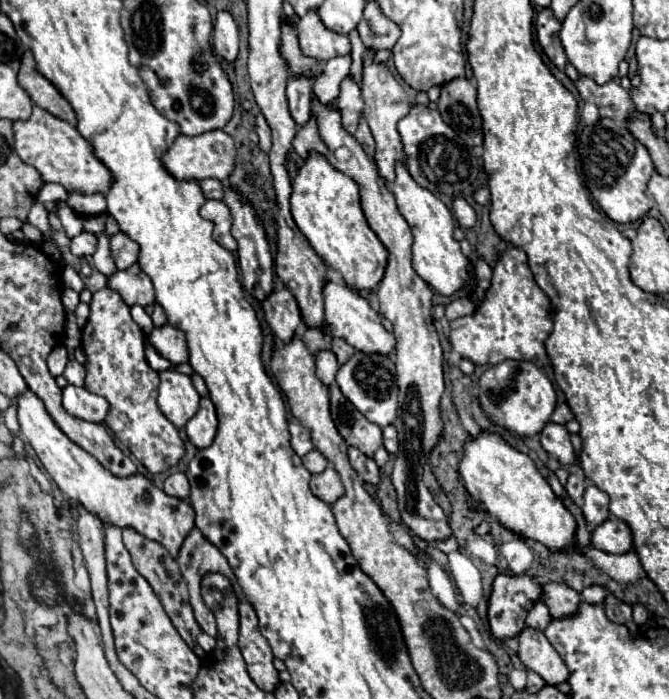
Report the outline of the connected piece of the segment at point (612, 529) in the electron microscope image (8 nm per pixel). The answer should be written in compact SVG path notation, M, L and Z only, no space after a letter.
M611 517L593 531L591 545L605 553L623 555L633 547L633 535L625 521Z

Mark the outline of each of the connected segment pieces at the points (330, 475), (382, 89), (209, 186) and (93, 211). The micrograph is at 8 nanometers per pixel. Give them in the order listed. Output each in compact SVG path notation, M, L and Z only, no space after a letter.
M327 467L323 473L313 475L311 491L313 491L315 497L319 497L321 501L325 501L329 505L335 503L337 499L341 499L343 493L345 493L341 477L339 477L339 473L333 467Z
M367 51L365 65L363 65L363 81L361 81L361 95L363 95L363 103L365 103L363 111L365 111L365 119L369 123L369 129L373 133L373 139L375 139L375 163L377 163L379 175L387 185L391 185L395 179L395 165L399 161L401 163L405 161L401 137L397 133L397 123L399 123L399 119L403 119L409 113L413 103L411 103L409 95L405 93L405 89L391 75L387 65L373 63L373 55L375 55L373 51Z
M203 179L201 181L201 189L203 189L205 199L221 199L223 197L221 187L223 187L223 183L217 179Z
M67 191L65 203L67 203L67 205L75 211L75 215L79 215L79 217L93 217L93 215L103 215L103 213L107 213L105 197L103 197L101 193L83 195L83 193Z

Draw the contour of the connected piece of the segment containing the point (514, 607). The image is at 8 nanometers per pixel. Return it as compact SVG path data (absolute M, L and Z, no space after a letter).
M499 573L493 579L493 589L487 603L489 627L493 637L507 639L517 637L525 627L525 613L539 601L541 583L529 575Z

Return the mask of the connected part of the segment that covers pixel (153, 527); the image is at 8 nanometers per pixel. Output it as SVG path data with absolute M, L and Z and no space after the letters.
M23 391L15 399L17 417L21 425L21 433L27 443L35 449L47 473L55 479L59 489L69 497L77 499L87 511L95 513L99 519L113 523L117 527L133 527L141 535L159 541L173 557L177 557L185 535L193 529L193 507L181 499L173 499L165 495L163 489L157 489L147 477L131 475L131 477L115 477L109 473L93 455L75 445L51 419L43 401L31 391Z

